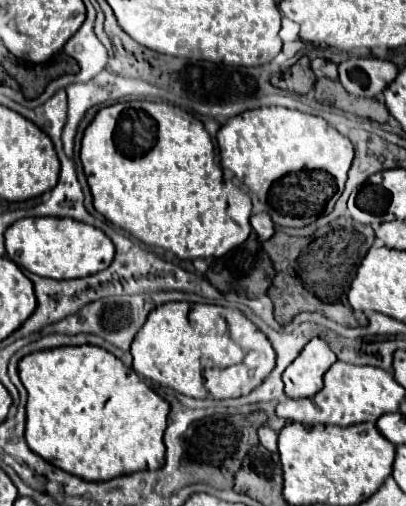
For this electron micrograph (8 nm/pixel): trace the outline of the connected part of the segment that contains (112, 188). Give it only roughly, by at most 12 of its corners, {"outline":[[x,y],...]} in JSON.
{"outline":[[178,106],[102,108],[80,160],[106,220],[184,260],[252,230]]}

